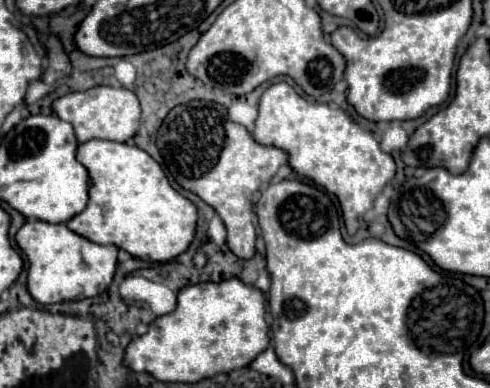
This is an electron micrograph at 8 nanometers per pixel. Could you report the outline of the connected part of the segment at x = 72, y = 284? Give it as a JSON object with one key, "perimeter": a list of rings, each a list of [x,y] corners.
{"perimeter":[[[30,219],[16,233],[18,247],[26,253],[30,261],[28,269],[28,291],[40,303],[60,303],[60,301],[78,301],[104,293],[118,265],[118,247],[116,245],[98,245],[82,235],[70,231],[64,223],[46,223]]]}

